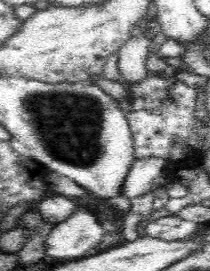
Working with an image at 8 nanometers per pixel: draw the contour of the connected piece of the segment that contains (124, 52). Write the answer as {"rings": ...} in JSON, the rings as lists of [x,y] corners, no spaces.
{"rings":[[[151,34],[130,37],[118,52],[119,72],[128,85],[138,82],[146,74],[150,39]]]}

